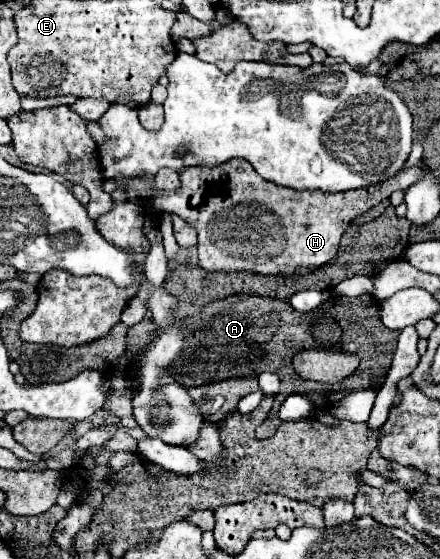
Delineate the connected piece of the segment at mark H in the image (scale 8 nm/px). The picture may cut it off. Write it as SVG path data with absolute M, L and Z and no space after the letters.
M234 158L222 166L202 168L192 166L180 172L180 188L174 192L164 192L162 198L156 202L158 210L166 210L170 214L178 214L184 218L196 232L198 232L198 264L204 270L212 272L232 272L232 270L246 270L258 272L262 276L300 276L310 274L318 266L330 262L342 238L342 232L348 228L352 218L364 214L380 200L388 198L394 190L408 190L418 178L422 178L424 166L404 166L396 176L382 184L356 188L350 192L310 192L310 190L294 190L286 186L278 186L274 182L264 180L254 172L248 160Z

